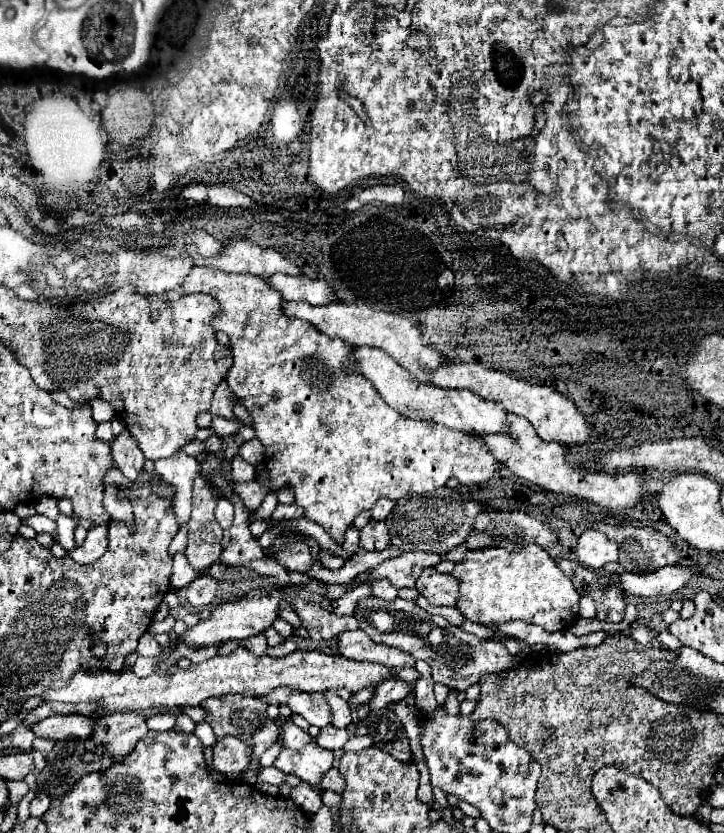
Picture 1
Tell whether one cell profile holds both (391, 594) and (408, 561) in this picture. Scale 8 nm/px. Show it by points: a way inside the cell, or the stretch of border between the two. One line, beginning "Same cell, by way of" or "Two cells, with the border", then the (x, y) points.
Two cells, with the border (369, 584), (373, 583), (375, 580), (387, 579), (389, 580), (389, 582), (391, 582), (393, 586), (395, 586), (395, 588), (398, 589)

